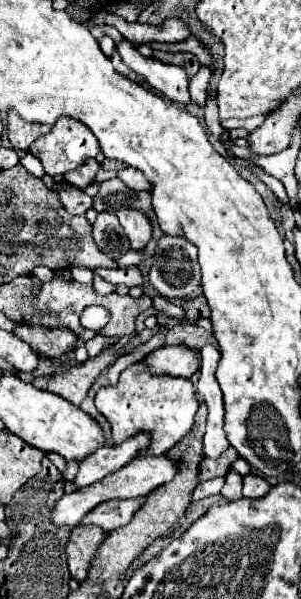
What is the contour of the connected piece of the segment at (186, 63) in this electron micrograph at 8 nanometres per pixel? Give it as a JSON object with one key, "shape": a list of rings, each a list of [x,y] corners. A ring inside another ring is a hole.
{"shape":[[[153,52],[153,58],[157,58],[157,60],[161,60],[161,62],[165,62],[165,64],[173,64],[173,66],[181,66],[181,68],[185,68],[185,72],[187,72],[187,76],[189,78],[193,78],[195,74],[197,74],[197,70],[199,70],[199,60],[193,56],[193,54],[187,54],[187,52],[183,52],[183,54],[171,54],[171,52]]]}

